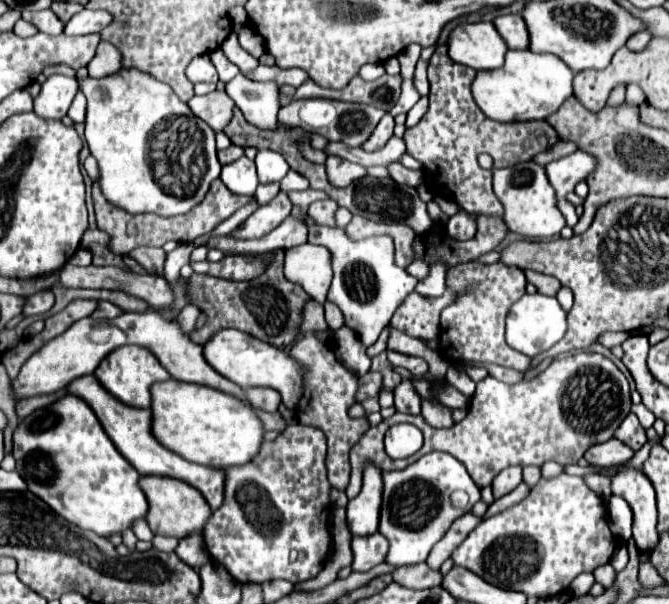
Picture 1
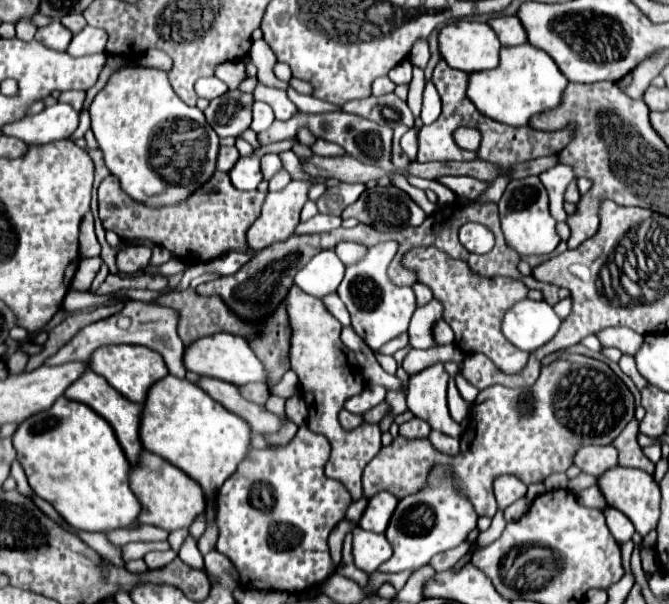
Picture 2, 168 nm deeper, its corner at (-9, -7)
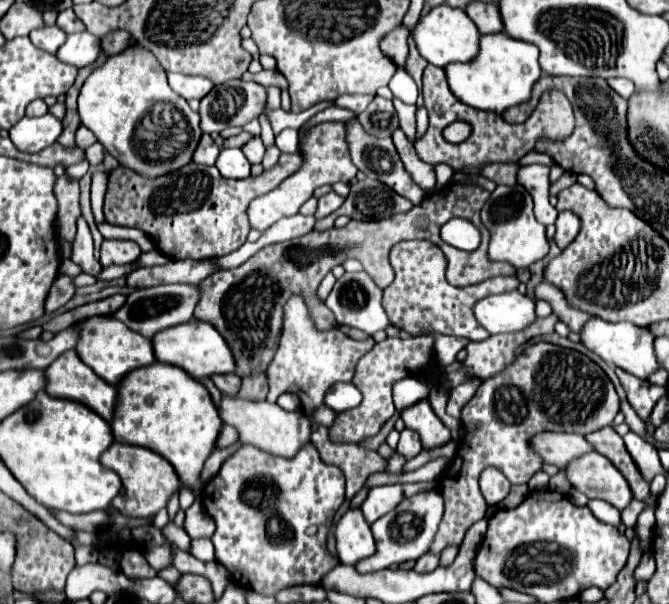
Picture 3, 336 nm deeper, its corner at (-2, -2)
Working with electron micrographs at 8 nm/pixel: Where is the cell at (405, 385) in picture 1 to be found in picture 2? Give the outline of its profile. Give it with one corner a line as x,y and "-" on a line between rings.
415,417
409,423
399,425
399,435
405,439
425,439
429,431
431,431
429,423
423,423
423,419
415,419

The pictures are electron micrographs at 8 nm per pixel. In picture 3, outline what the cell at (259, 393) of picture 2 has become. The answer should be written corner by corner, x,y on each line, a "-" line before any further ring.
216,374
212,376
212,380
224,394
236,394
242,386
242,378
236,374

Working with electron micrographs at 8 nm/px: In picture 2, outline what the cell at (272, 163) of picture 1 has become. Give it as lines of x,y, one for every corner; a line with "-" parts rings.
275,153
263,155
263,159
261,159
261,173
263,173
265,179
271,179
281,167
283,165
281,165
281,161
279,161
279,157

